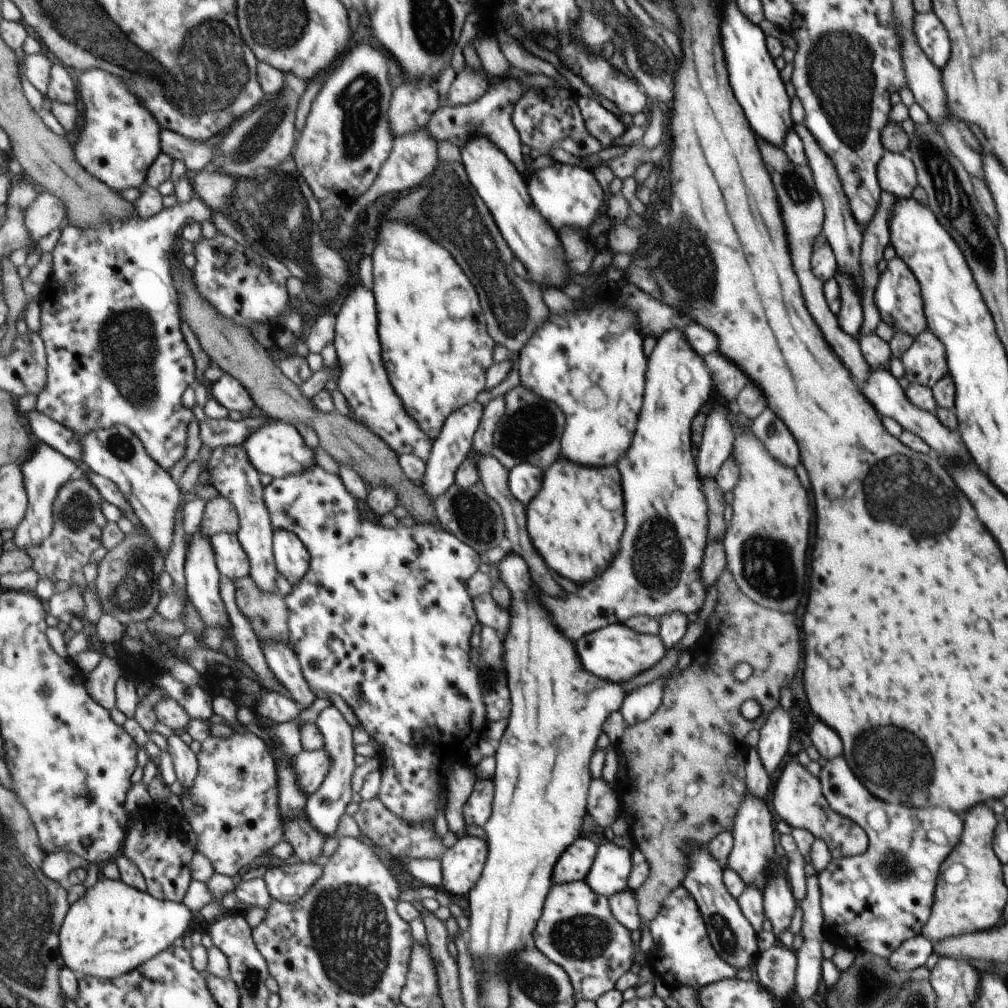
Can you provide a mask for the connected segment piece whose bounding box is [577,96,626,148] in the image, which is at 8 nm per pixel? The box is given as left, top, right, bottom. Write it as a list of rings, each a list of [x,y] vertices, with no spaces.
[[[577,96],[577,104],[588,132],[602,143],[603,148],[615,146],[616,140],[626,130],[624,123],[611,111],[600,106],[599,100],[594,97]]]

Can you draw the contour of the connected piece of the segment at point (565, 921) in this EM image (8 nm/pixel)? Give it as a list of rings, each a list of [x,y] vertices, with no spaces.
[[[586,881],[554,884],[550,900],[545,900],[544,914],[538,922],[538,940],[534,942],[552,962],[569,973],[576,1001],[595,1001],[616,988],[634,960],[630,930],[614,915],[609,898],[598,896]]]

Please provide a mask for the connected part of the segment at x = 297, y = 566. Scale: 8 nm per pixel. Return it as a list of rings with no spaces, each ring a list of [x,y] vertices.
[[[275,530],[275,556],[281,574],[292,584],[302,584],[312,568],[313,557],[301,536],[288,530]]]

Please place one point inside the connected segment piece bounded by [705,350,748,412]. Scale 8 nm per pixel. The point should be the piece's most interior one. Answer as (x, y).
(731, 381)

